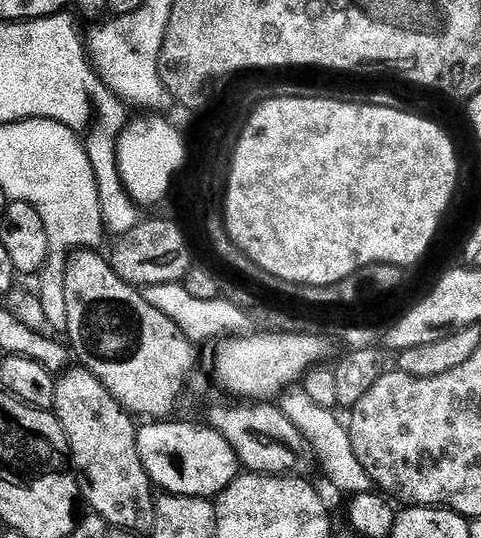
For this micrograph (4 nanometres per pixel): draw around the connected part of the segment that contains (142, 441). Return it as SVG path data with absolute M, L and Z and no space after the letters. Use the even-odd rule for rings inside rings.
M151 420L138 427L137 452L141 456L141 464L151 478L152 483L160 491L169 494L180 494L186 498L214 499L223 493L224 488L241 473L239 457L233 452L229 440L211 429L210 425L194 426L191 422L175 422L176 420Z

